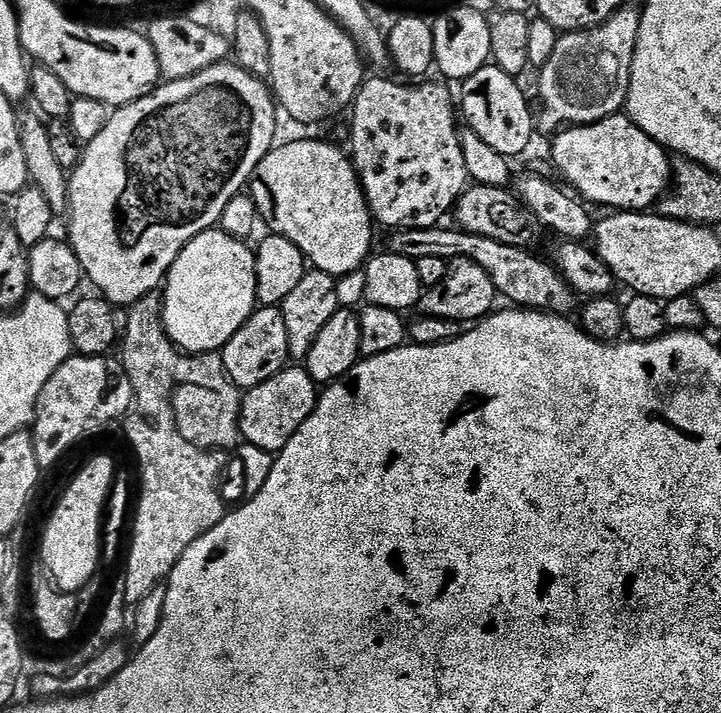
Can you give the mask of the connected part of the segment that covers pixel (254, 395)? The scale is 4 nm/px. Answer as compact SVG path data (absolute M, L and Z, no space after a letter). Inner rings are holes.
M289 366L274 374L274 378L262 382L262 386L247 389L242 397L241 437L249 444L262 446L262 450L278 454L288 445L290 438L302 430L302 422L306 422L306 418L310 418L316 408L318 385L307 367Z

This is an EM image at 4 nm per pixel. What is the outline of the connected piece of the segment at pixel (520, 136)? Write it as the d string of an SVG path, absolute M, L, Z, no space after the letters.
M489 62L482 70L470 74L470 78L463 81L461 88L464 89L458 92L458 108L467 131L478 134L490 150L509 158L522 155L532 144L532 108L520 83L517 77Z

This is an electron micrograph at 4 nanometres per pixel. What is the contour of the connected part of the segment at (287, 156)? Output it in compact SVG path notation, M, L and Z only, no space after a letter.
M306 140L291 143L272 151L258 162L256 173L250 181L250 194L260 211L260 219L269 224L277 236L290 238L298 250L302 250L305 261L318 272L341 278L363 269L373 255L372 228L374 221L368 200L364 197L364 187L360 185L360 176L352 164L351 155L336 144L325 140Z

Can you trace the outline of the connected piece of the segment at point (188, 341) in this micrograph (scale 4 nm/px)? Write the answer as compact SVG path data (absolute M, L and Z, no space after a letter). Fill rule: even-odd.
M209 230L180 251L162 292L164 329L177 348L189 354L220 352L252 317L258 307L256 253L248 246L225 232Z

